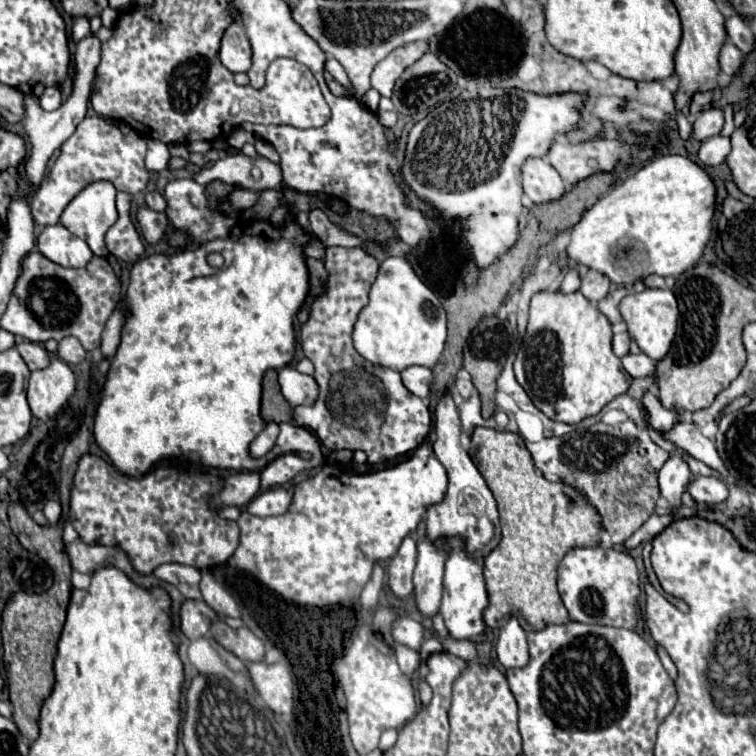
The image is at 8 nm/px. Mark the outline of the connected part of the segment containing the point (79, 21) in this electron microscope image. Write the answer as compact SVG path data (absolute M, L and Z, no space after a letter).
M78 16L74 20L74 28L72 28L72 34L74 34L74 40L82 40L86 34L90 32L90 20L86 16Z

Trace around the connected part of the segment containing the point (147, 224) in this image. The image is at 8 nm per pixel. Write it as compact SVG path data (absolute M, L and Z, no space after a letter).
M138 208L136 220L138 220L138 226L142 230L142 236L150 244L156 244L164 236L164 230L166 230L164 228L164 214L154 212L150 208Z

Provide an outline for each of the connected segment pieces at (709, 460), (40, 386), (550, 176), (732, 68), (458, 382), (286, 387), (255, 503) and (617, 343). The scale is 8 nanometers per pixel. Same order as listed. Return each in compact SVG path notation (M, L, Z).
M685 412L679 422L678 432L672 432L672 436L666 436L666 440L680 442L678 446L684 448L688 454L692 454L694 458L702 460L704 464L708 464L710 468L714 468L714 470L722 472L722 476L726 476L726 468L724 468L724 464L716 452L716 446L700 434L698 426L694 424L692 419L692 413Z
M58 358L42 370L32 372L28 382L28 404L38 420L50 420L74 394L76 378L70 366Z
M528 158L522 164L522 188L532 202L548 202L566 192L560 174L544 158Z
M726 42L720 50L720 68L722 72L726 72L728 76L734 76L738 72L738 68L742 66L742 60L744 60L744 54L732 44L732 42Z
M460 368L458 370L458 376L456 376L456 380L454 380L454 386L456 386L456 390L464 396L464 398L468 398L470 396L470 392L472 392L472 380L470 380L470 374L464 370L464 368Z
M284 366L278 372L278 382L286 402L296 406L312 406L318 400L318 384L312 376L300 374L294 366Z
M272 488L262 494L258 494L250 504L248 512L256 516L274 516L274 514L286 514L292 504L292 490L290 488Z
M628 332L614 334L614 338L612 338L612 350L614 350L614 354L618 358L628 354L628 350L630 350L630 336L628 336Z

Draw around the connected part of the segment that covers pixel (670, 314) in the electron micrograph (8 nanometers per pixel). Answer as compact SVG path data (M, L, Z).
M646 288L640 294L628 294L620 302L620 314L628 324L630 336L636 340L640 350L650 356L652 360L660 360L666 356L674 334L676 334L676 322L679 320L679 310L676 306L676 298L670 290L652 290Z

